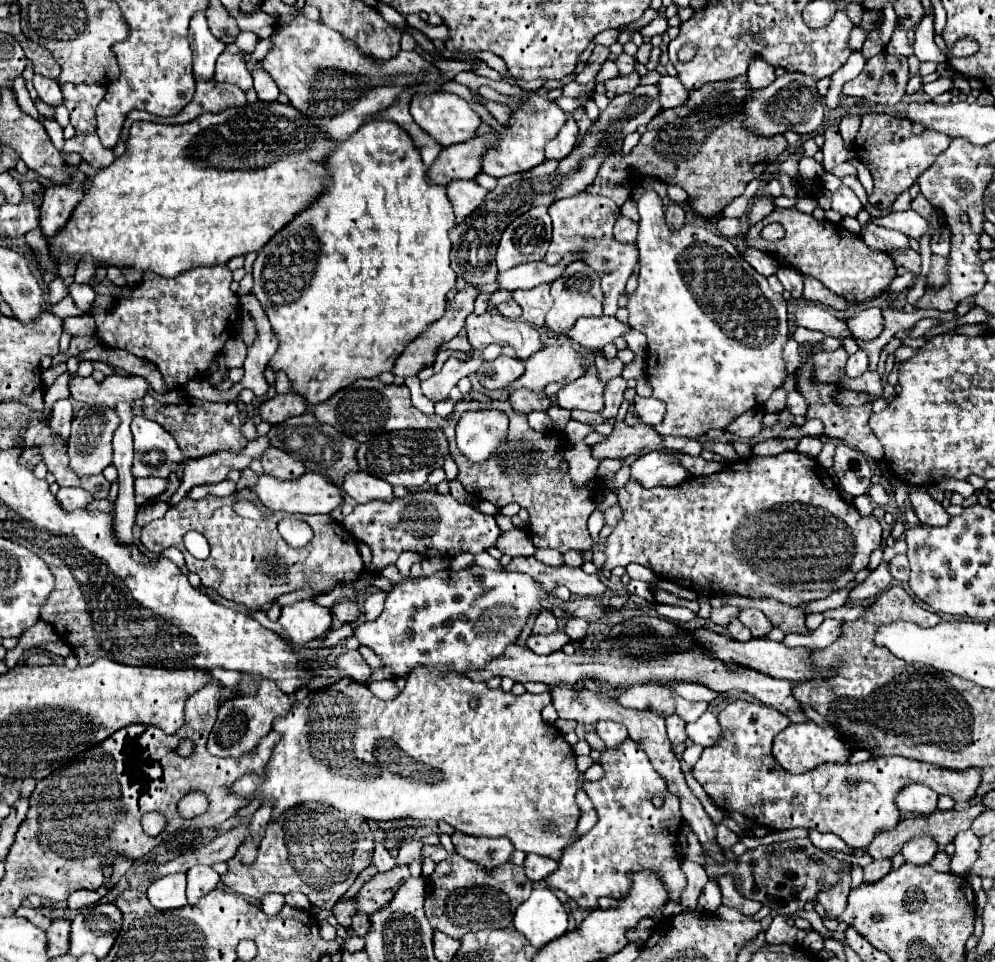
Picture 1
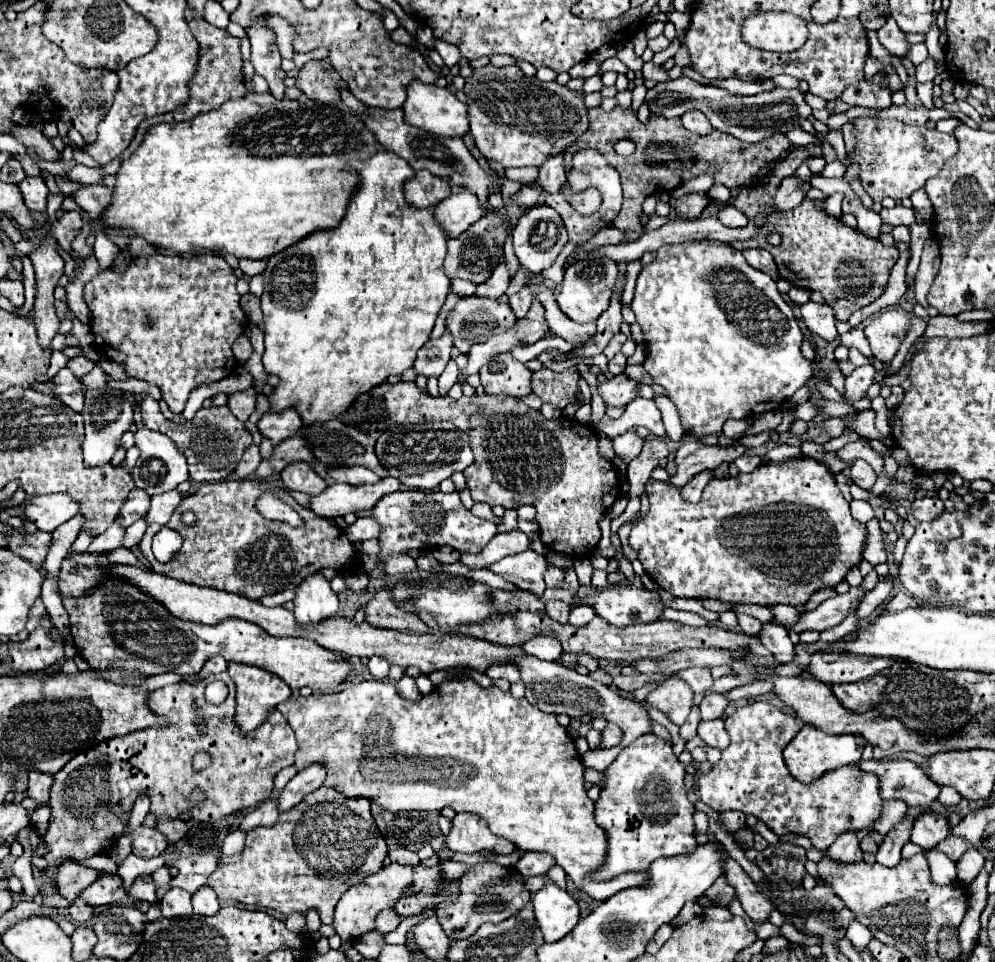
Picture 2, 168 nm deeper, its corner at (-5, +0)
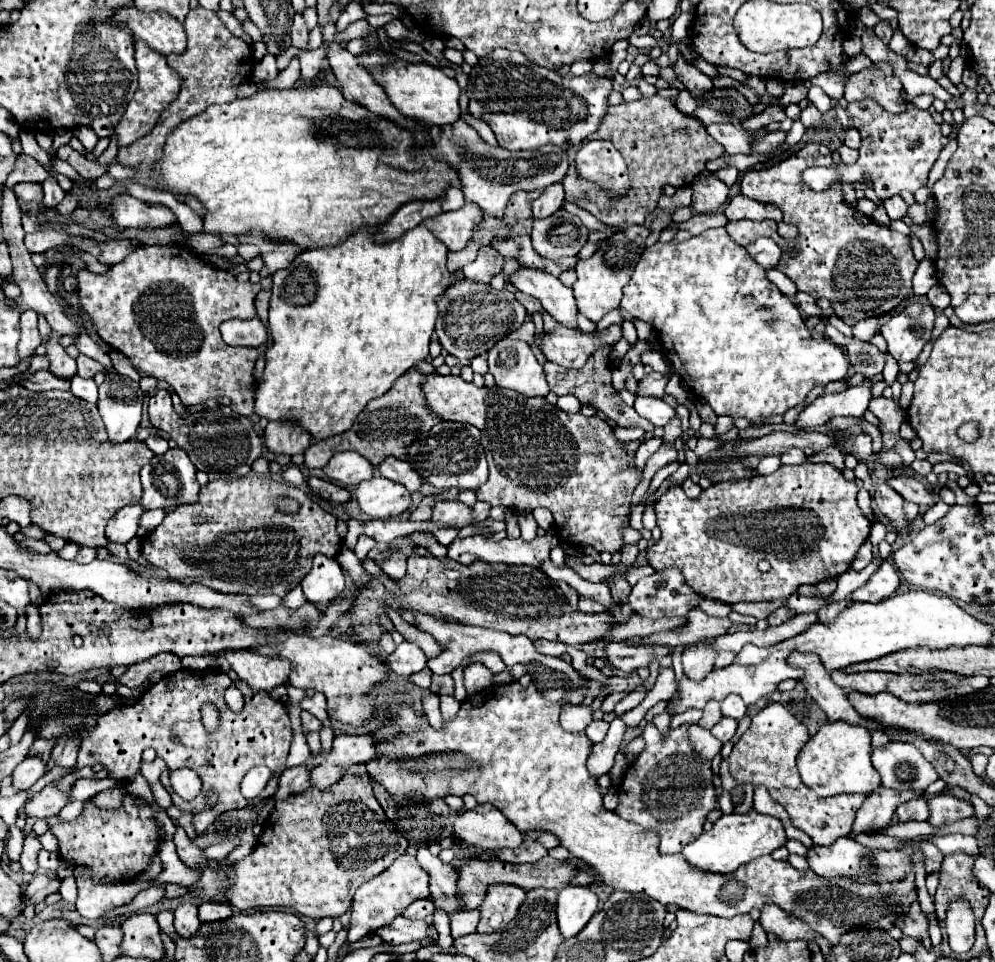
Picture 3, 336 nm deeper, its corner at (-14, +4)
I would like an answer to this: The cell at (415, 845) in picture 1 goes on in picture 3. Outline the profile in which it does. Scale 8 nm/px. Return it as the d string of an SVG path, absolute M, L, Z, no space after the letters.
M411 855L397 857L389 869L385 869L383 873L379 873L373 879L369 879L367 883L363 883L357 889L357 893L353 897L353 905L351 905L347 941L353 943L353 941L359 941L359 939L371 935L373 931L377 931L377 929L385 927L387 923L391 923L415 899L429 897L427 881L429 881L427 873L419 867L415 857L411 857Z

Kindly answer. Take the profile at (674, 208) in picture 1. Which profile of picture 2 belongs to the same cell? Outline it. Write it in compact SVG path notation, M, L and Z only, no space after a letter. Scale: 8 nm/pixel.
M690 193L690 195L684 195L676 201L676 215L680 219L696 219L700 217L700 213L708 207L710 199L706 193Z

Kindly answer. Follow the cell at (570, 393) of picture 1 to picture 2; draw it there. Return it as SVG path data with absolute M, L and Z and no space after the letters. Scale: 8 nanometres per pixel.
M622 373L606 383L598 383L598 391L606 405L624 407L638 397L638 383Z

